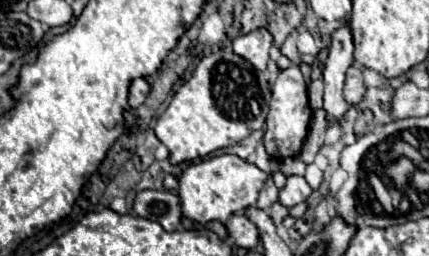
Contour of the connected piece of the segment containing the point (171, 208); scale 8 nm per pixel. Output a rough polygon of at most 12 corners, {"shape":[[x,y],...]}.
{"shape":[[141,190],[133,212],[173,232],[181,200],[167,190]]}

